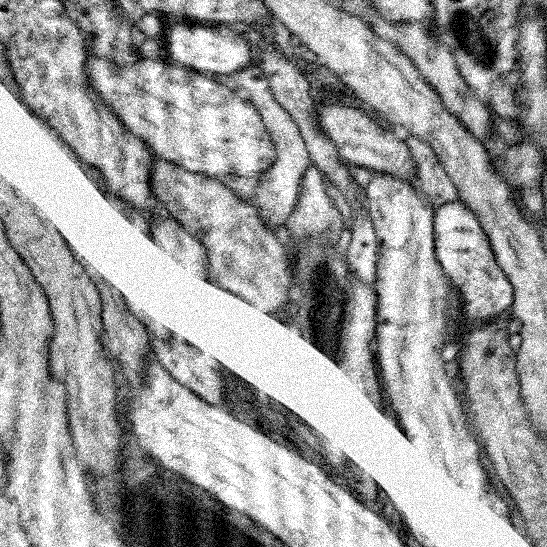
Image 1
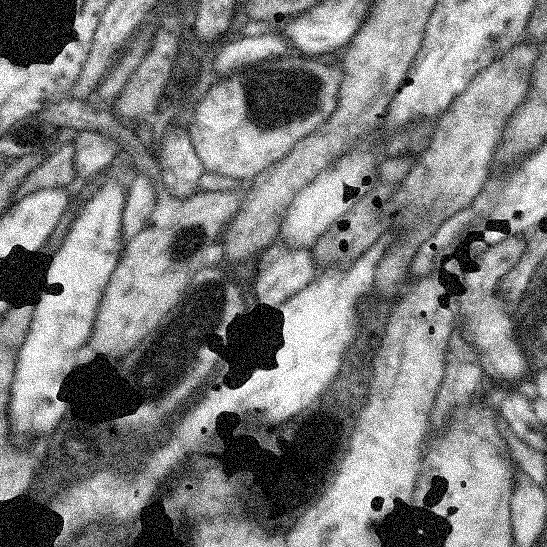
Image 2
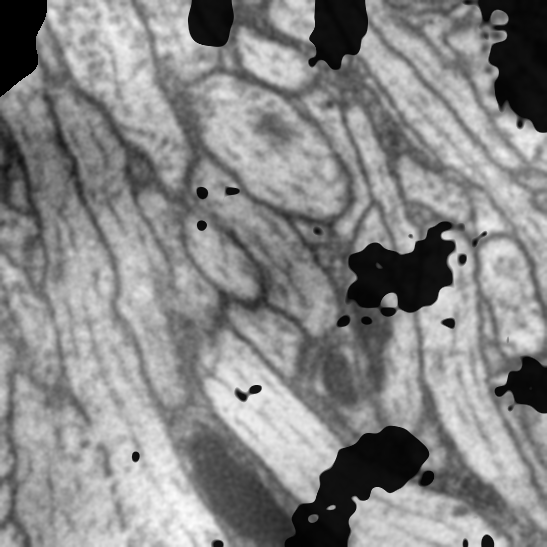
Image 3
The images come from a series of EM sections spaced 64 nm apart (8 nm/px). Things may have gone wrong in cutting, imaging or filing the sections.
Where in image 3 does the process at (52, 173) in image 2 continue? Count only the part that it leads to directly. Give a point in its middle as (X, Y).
(489, 222)

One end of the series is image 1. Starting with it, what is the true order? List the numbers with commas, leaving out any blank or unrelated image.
1, 3, 2

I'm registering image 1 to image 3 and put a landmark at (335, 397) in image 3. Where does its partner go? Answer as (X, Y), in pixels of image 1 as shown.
(252, 404)

